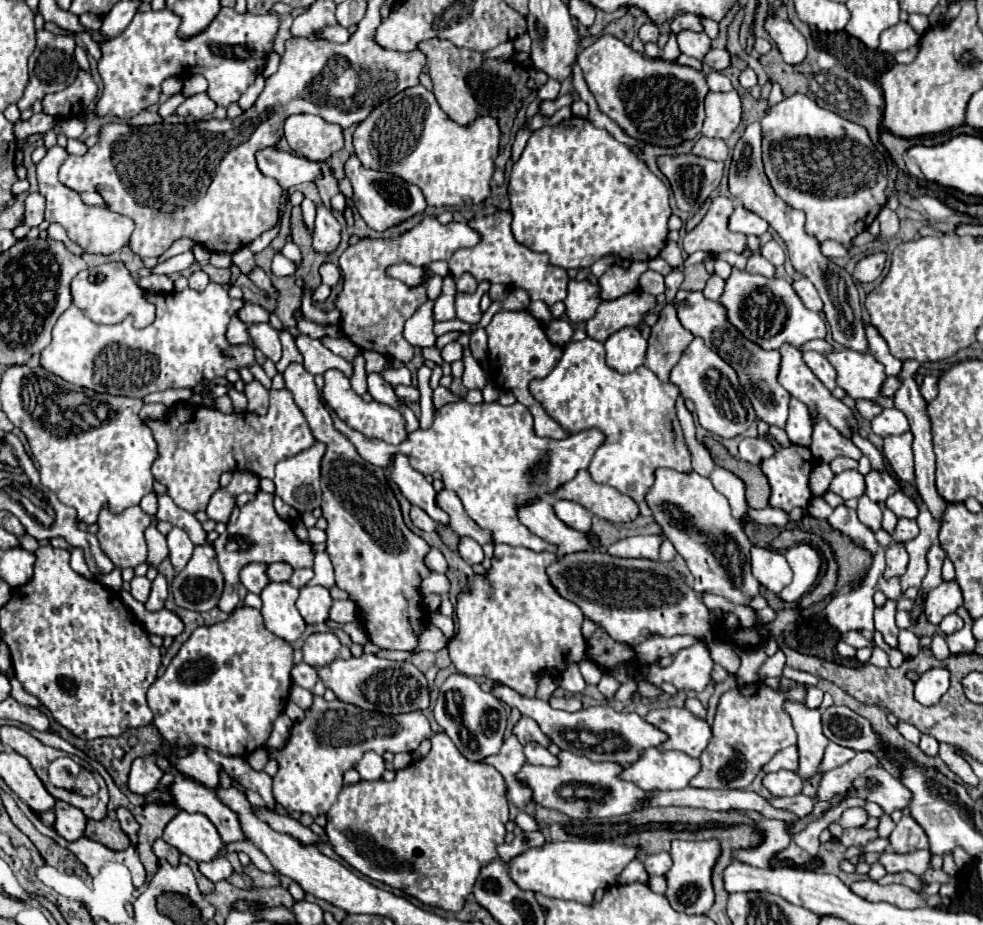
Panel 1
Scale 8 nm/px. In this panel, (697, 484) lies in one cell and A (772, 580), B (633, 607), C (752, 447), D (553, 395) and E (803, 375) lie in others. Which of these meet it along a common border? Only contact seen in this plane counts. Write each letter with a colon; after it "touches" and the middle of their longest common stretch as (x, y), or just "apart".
A: touches (751, 567)
B: touches (694, 591)
C: apart
D: touches (667, 467)
E: apart

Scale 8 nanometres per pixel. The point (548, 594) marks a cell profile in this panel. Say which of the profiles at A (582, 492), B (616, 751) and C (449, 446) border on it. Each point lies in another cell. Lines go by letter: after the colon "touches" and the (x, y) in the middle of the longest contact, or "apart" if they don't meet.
A: apart
B: touches (515, 691)
C: touches (524, 547)

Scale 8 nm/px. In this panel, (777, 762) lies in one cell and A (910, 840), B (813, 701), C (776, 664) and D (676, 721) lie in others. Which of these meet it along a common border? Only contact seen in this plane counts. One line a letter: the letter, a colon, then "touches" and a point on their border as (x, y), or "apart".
A: apart
B: apart
C: apart
D: apart

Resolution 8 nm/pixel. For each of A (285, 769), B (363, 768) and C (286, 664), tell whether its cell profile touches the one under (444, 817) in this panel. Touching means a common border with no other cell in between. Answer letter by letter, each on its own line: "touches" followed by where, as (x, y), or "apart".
A: touches (336, 801)
B: touches (371, 780)
C: apart

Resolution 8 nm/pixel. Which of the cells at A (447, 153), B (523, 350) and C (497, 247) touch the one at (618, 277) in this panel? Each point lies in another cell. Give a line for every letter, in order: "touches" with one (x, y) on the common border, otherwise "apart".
A: apart
B: apart
C: apart

